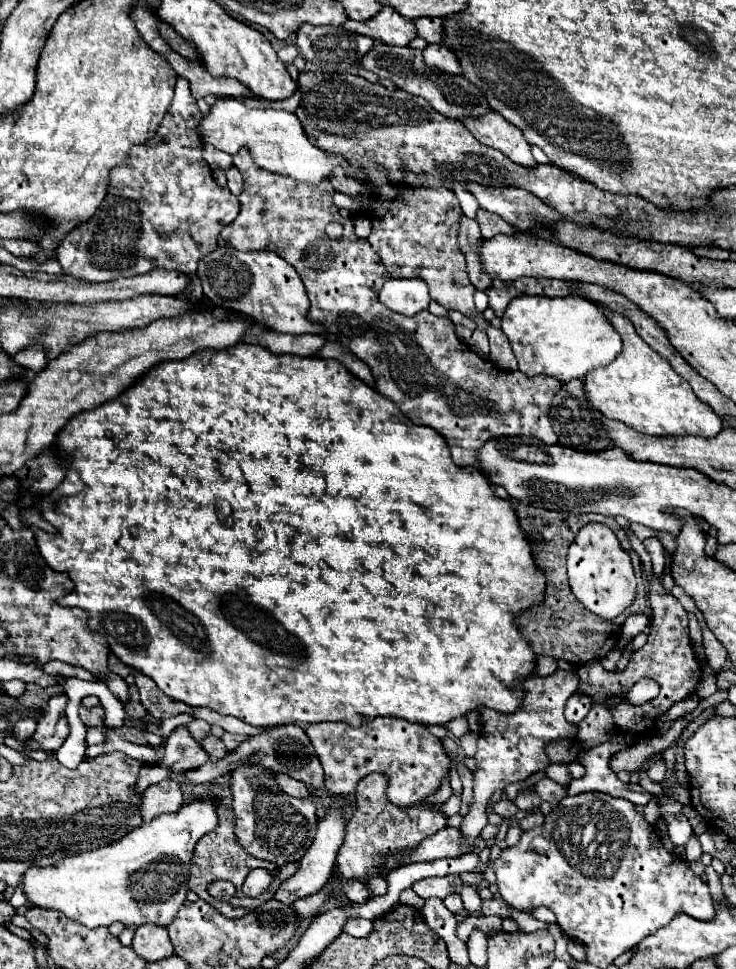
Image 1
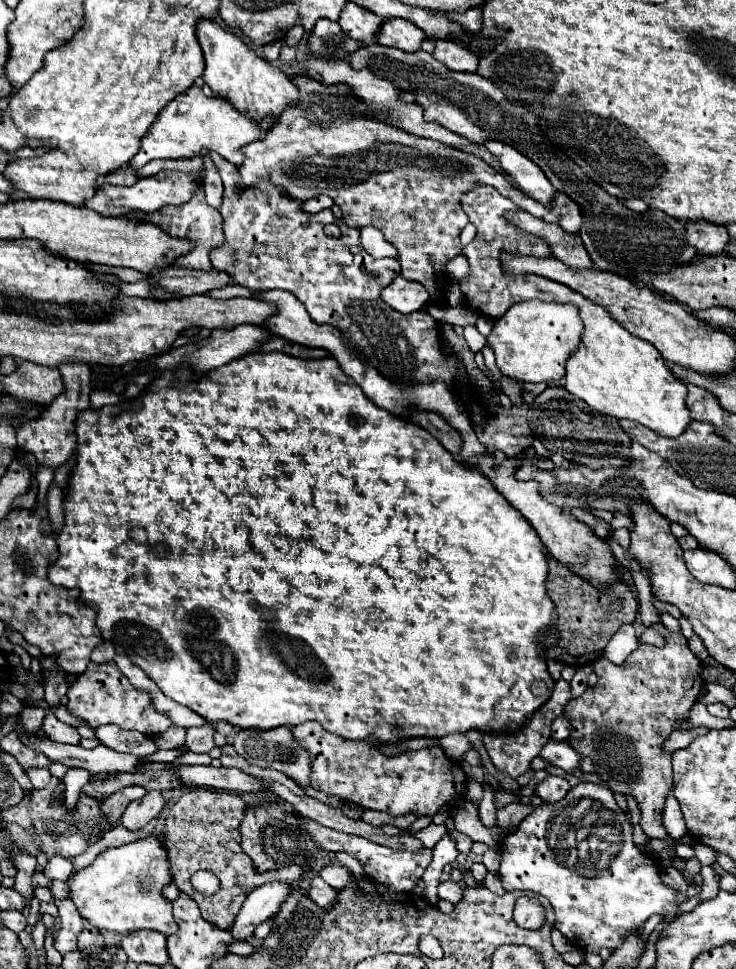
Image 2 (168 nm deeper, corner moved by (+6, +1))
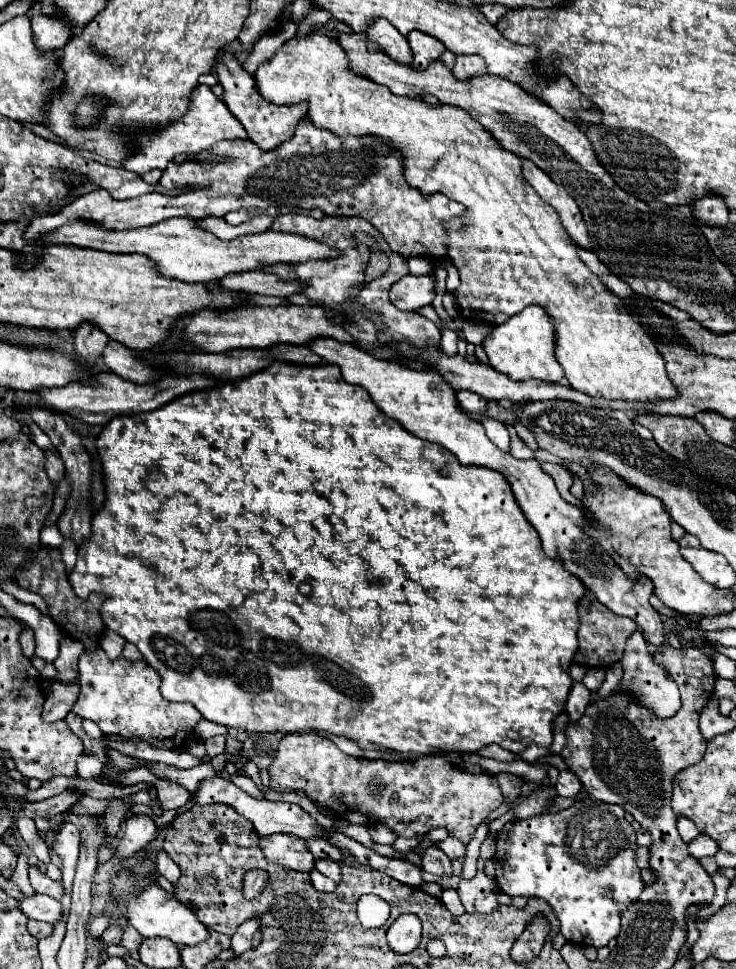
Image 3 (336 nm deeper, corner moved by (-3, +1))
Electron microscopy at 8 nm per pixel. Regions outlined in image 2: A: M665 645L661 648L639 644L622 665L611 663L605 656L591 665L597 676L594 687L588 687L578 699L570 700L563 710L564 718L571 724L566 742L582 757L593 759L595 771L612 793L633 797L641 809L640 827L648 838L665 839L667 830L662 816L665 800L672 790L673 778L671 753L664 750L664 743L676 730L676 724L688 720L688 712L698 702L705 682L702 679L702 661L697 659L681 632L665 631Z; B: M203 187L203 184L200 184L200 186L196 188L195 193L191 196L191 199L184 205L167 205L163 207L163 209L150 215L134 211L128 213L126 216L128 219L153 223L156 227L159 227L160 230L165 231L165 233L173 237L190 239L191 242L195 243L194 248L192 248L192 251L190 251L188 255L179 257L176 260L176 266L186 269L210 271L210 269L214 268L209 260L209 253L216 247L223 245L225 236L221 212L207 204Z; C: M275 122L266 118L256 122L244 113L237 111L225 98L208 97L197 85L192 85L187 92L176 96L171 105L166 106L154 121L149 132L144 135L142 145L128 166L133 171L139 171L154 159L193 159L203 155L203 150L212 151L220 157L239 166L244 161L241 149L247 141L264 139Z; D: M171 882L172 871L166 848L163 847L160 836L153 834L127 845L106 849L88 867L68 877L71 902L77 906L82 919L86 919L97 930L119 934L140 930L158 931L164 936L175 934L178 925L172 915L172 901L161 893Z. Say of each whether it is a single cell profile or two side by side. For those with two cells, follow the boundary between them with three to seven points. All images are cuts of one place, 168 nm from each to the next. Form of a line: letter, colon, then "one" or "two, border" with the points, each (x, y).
A: one
B: one
C: one
D: one

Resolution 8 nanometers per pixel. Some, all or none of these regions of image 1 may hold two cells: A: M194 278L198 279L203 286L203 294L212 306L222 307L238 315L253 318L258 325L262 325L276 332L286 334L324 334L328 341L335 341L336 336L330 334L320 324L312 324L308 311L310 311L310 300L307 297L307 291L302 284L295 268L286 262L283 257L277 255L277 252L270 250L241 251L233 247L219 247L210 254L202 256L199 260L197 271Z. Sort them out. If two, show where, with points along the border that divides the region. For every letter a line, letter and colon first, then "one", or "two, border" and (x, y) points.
A: one

